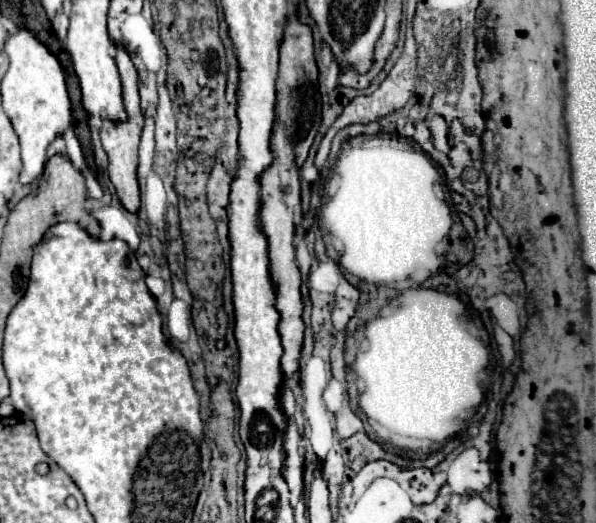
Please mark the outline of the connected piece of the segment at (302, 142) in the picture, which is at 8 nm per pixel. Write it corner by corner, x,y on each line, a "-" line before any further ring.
293,23
289,27
285,27
285,37
281,43
281,59
279,59
279,77
277,77
277,103
275,103
275,125
273,125
273,135
271,135
271,151
273,151
273,163
271,167
261,175
261,227
263,233
269,239
269,259
271,259
271,277
277,283
277,303
275,307
281,313
281,325
279,325
279,333
281,333
281,345
283,345
283,357
281,357
281,369
285,375
285,383
281,389
281,409
287,413
289,417
289,427
285,431
285,481
289,485
291,491
291,505
295,505
299,501
299,495
303,491
303,477
301,477
301,465
299,465
299,453
297,453
297,427
295,427
295,409
297,409
297,381
291,377
297,369
299,369
299,355
301,355
301,345
303,345
303,321
301,321
301,311
303,311
303,301
301,301
301,277
299,277
299,269
295,263
295,247
293,247
293,233
295,233
295,207
301,203
299,199
299,169
303,165
303,161
307,159
309,147
313,143
313,137
319,129
321,123
321,95
319,95
319,85
317,85
317,65
315,65
315,57
313,57
313,37
311,37
311,29
299,23

